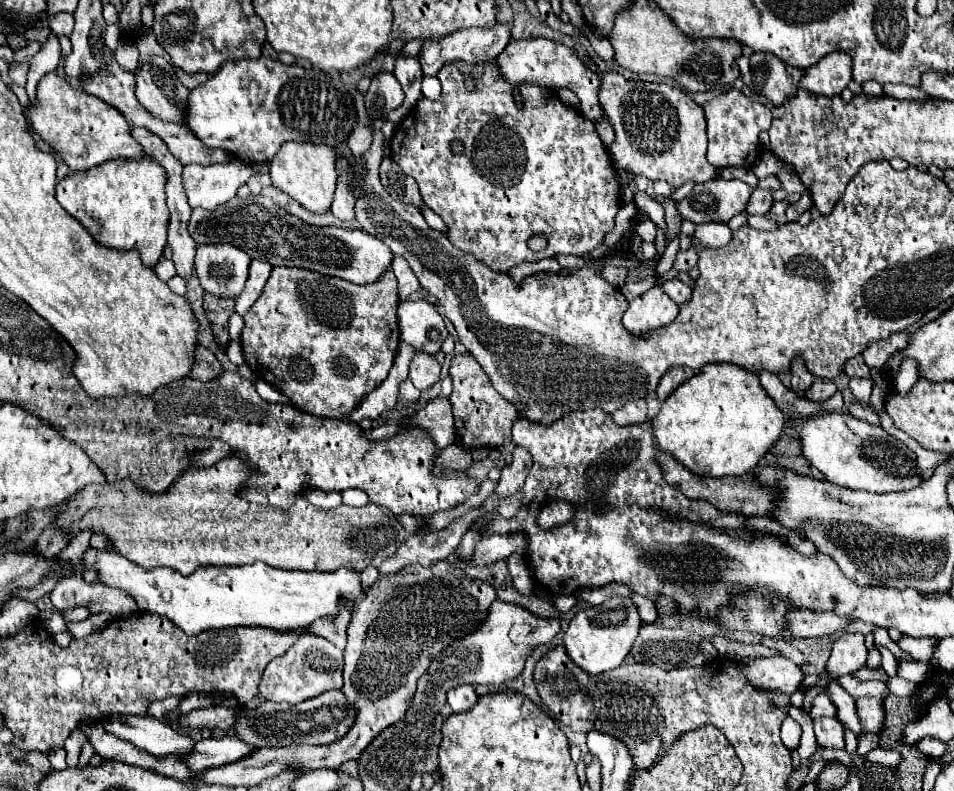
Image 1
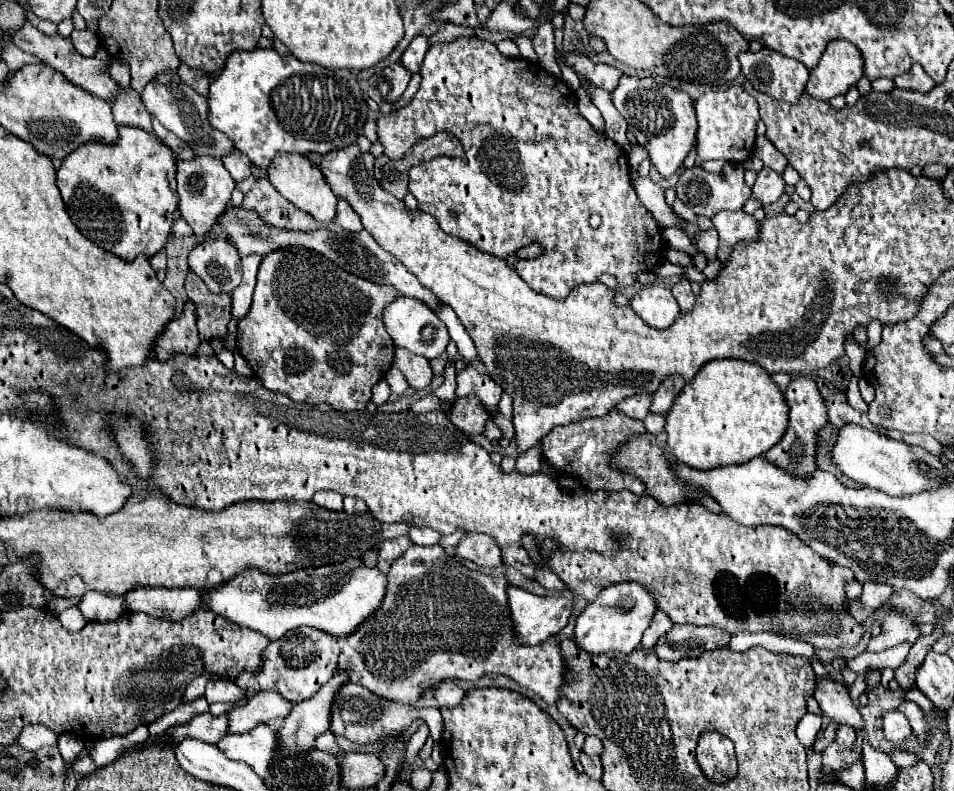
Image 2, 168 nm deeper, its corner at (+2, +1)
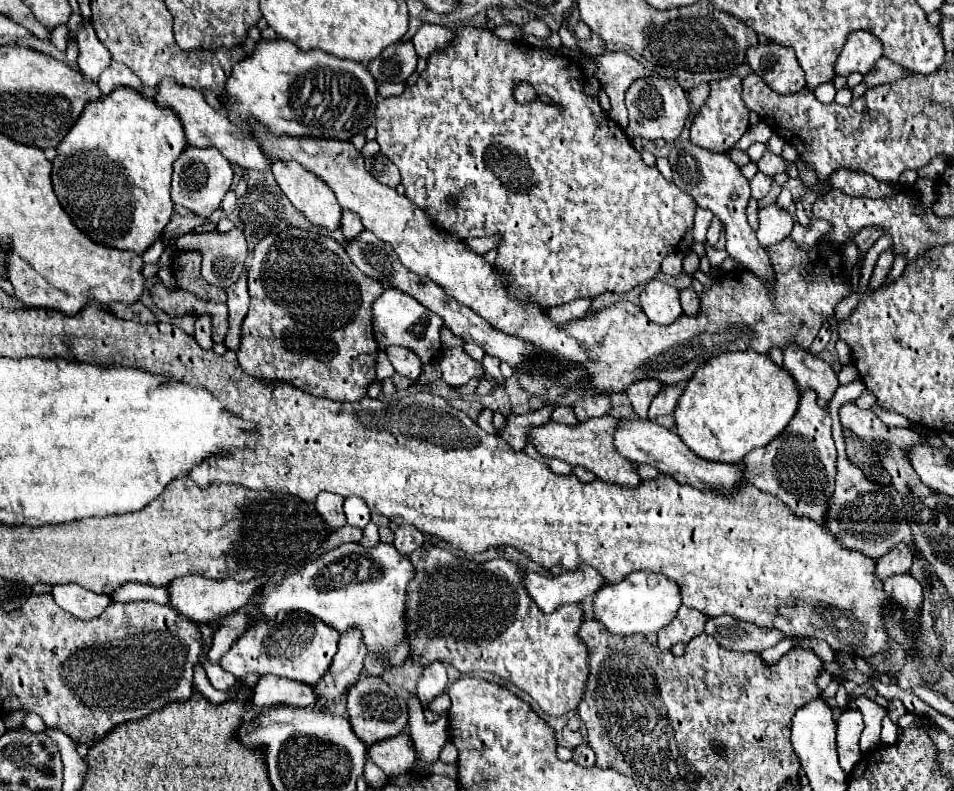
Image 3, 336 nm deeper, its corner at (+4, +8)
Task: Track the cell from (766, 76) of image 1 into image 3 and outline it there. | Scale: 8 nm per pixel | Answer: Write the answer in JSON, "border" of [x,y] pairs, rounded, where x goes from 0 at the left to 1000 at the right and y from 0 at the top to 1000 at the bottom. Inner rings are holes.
{"border":[[[808,53],[804,58],[796,56],[791,61],[785,61],[783,66],[783,78],[785,83],[789,86],[791,94],[796,94],[810,114],[814,114],[817,119],[831,119],[840,111],[844,111],[844,94],[833,73],[833,66],[829,61],[823,61],[823,58],[817,58],[814,53]]]}

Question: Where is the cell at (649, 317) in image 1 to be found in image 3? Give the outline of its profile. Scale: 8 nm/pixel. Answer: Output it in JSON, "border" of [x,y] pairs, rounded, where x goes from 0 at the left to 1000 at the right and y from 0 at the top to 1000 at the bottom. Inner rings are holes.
{"border":[[[684,354],[674,364],[672,392],[682,407],[695,410],[695,412],[705,410],[716,397],[710,364],[693,354]]]}

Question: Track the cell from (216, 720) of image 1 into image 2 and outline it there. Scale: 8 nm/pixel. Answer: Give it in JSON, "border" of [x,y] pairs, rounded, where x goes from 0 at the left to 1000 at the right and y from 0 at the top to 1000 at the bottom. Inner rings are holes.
{"border":[[[271,874],[257,891],[240,896],[238,904],[238,927],[257,927],[267,922],[271,914],[280,914],[286,909],[299,909],[305,899],[305,889],[299,886],[288,874]]]}

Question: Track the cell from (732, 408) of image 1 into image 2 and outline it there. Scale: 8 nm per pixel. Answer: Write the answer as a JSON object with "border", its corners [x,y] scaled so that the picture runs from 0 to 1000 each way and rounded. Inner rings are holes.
{"border":[[[775,454],[743,456],[735,464],[731,477],[722,482],[718,492],[714,492],[714,502],[705,507],[705,517],[701,517],[701,522],[697,525],[699,568],[710,583],[735,595],[775,588],[794,575],[800,575],[817,558],[817,552],[825,542],[825,522],[827,517],[821,504],[821,497],[808,482],[808,474],[802,472],[802,466]]]}

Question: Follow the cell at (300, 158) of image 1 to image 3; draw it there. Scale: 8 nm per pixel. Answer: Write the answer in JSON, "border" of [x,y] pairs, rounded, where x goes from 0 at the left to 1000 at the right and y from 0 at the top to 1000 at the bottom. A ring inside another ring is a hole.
{"border":[[[286,205],[284,210],[286,215],[286,223],[292,233],[292,238],[299,243],[299,248],[305,253],[305,258],[330,286],[336,286],[336,288],[343,288],[343,291],[353,291],[357,286],[357,260],[349,245],[349,240],[330,220],[326,220],[324,215],[320,215],[316,207],[311,205]]]}

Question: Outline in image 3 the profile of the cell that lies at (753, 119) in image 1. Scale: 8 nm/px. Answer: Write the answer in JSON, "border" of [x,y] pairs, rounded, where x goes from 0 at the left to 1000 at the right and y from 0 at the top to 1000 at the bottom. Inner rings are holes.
{"border":[[[764,96],[752,104],[745,104],[745,119],[735,134],[733,144],[724,154],[724,180],[741,187],[745,192],[762,192],[785,162],[785,139],[777,126],[777,99]]]}

